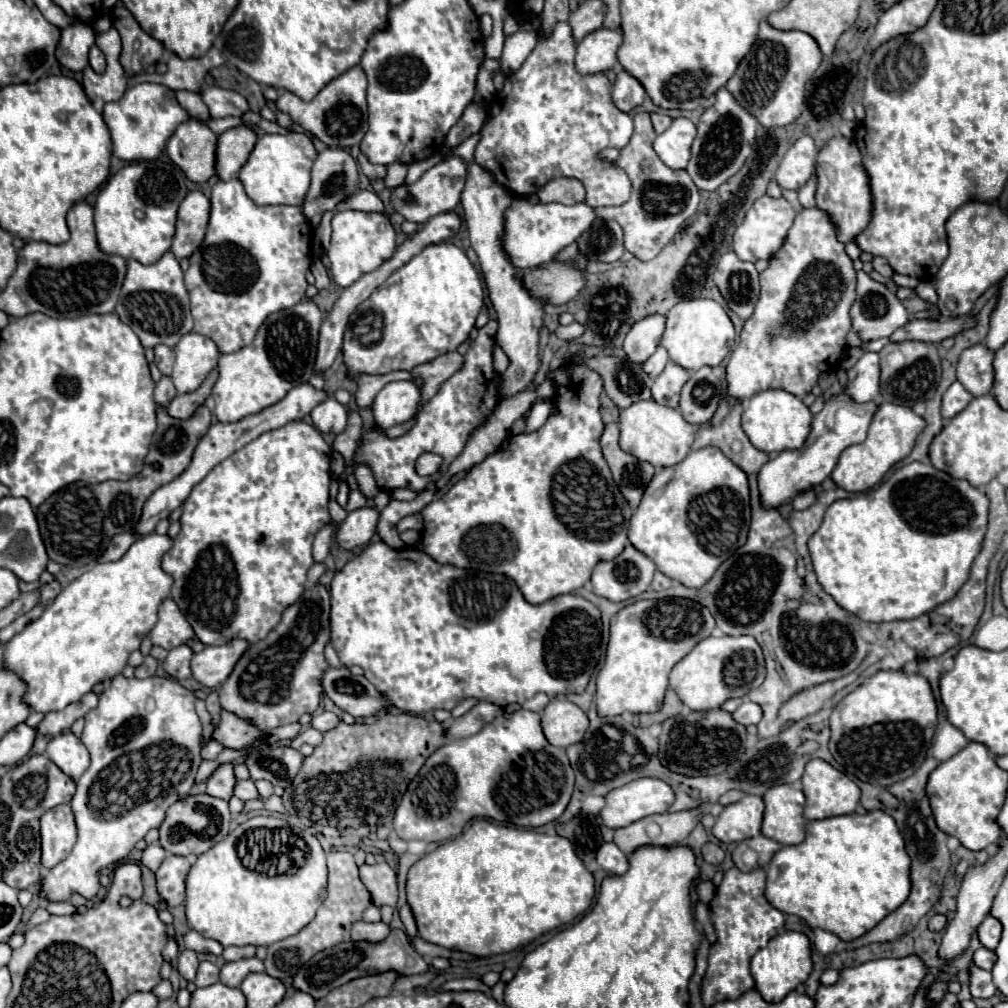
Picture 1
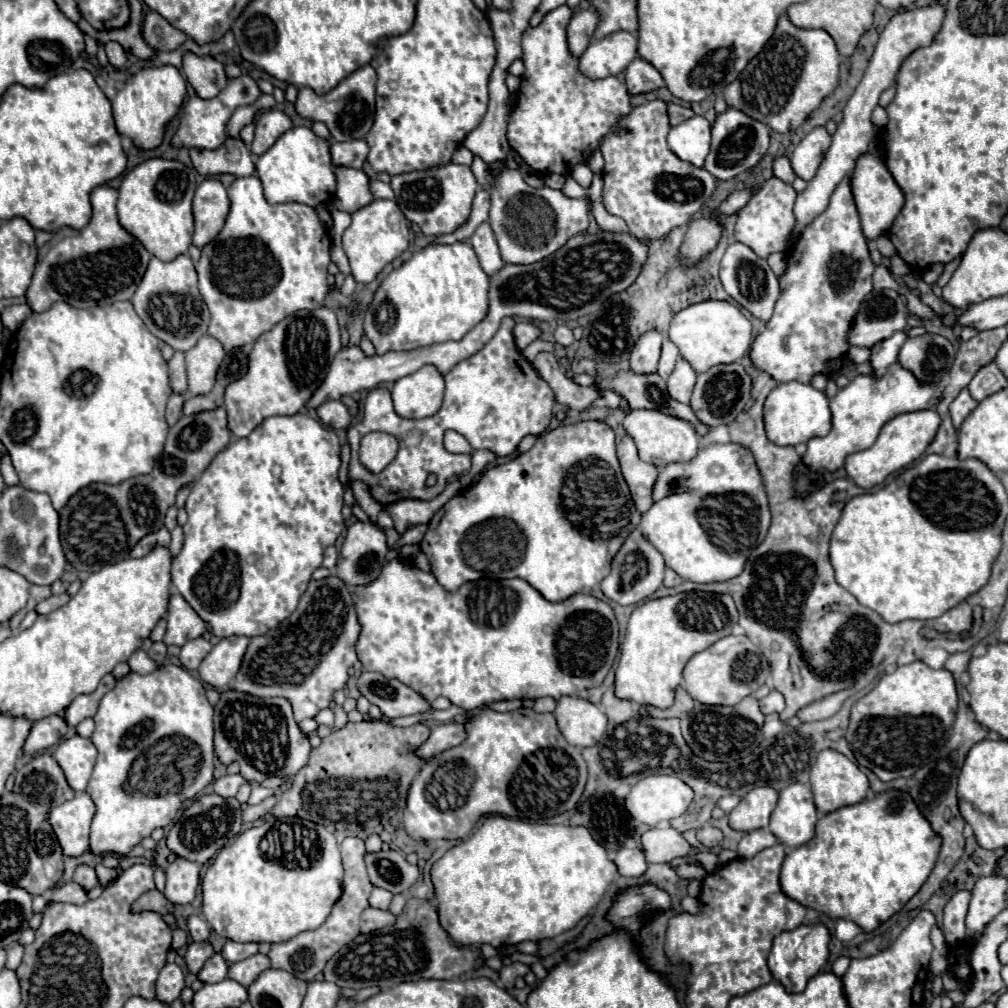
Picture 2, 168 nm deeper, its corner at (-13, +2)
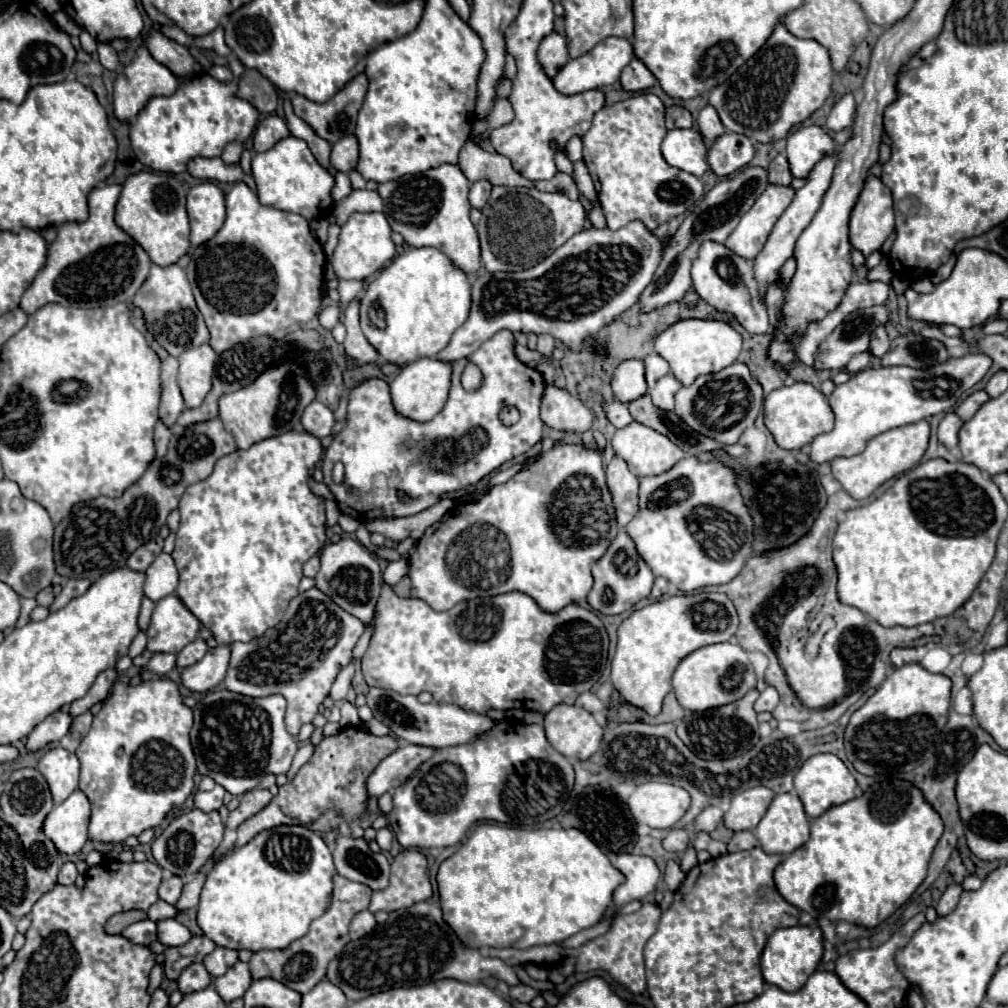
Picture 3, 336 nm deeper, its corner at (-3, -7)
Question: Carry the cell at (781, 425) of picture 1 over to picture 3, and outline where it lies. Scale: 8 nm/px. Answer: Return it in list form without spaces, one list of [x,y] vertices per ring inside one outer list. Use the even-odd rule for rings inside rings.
[[[796,381],[794,385],[784,385],[774,389],[764,401],[764,423],[772,431],[776,443],[782,449],[802,449],[804,445],[812,443],[814,437],[826,433],[834,427],[834,413],[828,405],[828,399],[816,389],[812,383]]]

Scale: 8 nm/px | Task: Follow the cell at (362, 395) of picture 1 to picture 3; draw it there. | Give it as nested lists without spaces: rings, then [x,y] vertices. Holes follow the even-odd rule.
[[[354,299],[350,301],[348,309],[344,311],[344,325],[346,325],[346,339],[344,339],[344,349],[350,357],[366,363],[366,361],[378,361],[380,355],[378,351],[368,343],[368,339],[364,337],[364,333],[360,331],[358,325],[358,309],[360,309],[360,301]]]

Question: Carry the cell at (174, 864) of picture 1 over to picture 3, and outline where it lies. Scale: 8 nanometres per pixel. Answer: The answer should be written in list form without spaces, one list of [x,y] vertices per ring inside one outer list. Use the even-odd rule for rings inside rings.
[[[170,875],[170,877],[162,879],[162,883],[160,883],[160,887],[158,887],[158,895],[160,895],[160,899],[164,899],[164,901],[170,903],[170,905],[174,905],[174,903],[178,901],[180,893],[182,893],[182,885],[184,885],[182,877],[174,877],[174,875]]]

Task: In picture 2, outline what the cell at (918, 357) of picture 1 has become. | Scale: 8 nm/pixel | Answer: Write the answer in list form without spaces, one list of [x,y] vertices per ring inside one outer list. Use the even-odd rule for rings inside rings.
[[[926,332],[916,338],[906,338],[898,362],[904,370],[912,372],[918,382],[936,384],[954,364],[954,346],[946,338]]]

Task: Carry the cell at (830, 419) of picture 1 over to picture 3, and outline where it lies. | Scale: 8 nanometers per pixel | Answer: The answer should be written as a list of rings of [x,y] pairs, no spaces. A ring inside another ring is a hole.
[[[966,353],[962,357],[948,357],[948,361],[932,365],[928,369],[912,367],[880,367],[864,369],[850,377],[848,383],[838,385],[830,395],[830,407],[834,409],[836,423],[828,433],[818,435],[810,443],[810,459],[816,463],[832,461],[834,457],[852,457],[866,449],[866,443],[894,427],[910,425],[920,419],[932,417],[956,405],[956,401],[984,379],[992,359],[984,353]]]

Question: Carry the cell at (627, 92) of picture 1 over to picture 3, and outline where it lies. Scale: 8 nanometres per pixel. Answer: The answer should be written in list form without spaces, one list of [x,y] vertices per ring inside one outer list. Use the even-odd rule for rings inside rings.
[[[634,57],[622,71],[620,83],[626,91],[644,91],[656,85],[656,77],[650,73],[650,69],[640,59]]]

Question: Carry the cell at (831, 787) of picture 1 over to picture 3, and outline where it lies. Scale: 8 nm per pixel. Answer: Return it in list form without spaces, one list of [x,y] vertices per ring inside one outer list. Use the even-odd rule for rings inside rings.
[[[832,753],[812,755],[794,775],[794,787],[796,787],[798,797],[804,803],[806,815],[812,819],[820,817],[826,809],[830,809],[834,805],[842,805],[842,803],[856,797],[856,779],[848,771],[848,767]]]

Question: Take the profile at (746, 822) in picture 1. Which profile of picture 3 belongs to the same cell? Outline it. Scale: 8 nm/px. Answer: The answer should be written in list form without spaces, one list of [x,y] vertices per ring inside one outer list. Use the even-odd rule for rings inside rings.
[[[754,787],[738,793],[732,799],[728,813],[724,815],[724,825],[732,831],[754,829],[764,817],[772,799],[774,799],[774,791],[766,787]]]

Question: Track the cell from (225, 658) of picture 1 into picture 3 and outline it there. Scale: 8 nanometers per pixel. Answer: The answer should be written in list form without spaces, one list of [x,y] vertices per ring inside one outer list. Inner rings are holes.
[[[218,645],[210,649],[200,661],[190,667],[184,667],[180,673],[182,685],[190,691],[212,691],[224,679],[230,661],[230,647]]]

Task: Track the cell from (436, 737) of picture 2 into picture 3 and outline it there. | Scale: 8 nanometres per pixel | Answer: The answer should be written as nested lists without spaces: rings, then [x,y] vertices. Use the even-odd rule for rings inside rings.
[[[400,741],[398,749],[384,757],[366,779],[368,797],[380,797],[382,793],[402,785],[402,781],[406,781],[422,761],[428,761],[432,753],[434,749],[422,749],[422,745],[410,745],[408,741]]]

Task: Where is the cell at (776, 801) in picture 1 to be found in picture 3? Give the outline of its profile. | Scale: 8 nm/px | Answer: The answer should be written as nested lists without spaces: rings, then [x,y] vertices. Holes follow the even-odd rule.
[[[782,793],[772,799],[766,815],[756,825],[754,835],[766,853],[788,855],[798,849],[798,845],[806,843],[808,831],[810,821],[800,797],[794,793]]]

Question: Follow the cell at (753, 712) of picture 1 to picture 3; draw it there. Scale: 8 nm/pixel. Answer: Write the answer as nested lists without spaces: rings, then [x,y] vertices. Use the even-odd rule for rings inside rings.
[[[768,685],[766,691],[760,693],[754,709],[756,709],[756,713],[760,713],[760,711],[774,711],[776,705],[778,705],[778,691],[772,685]]]

